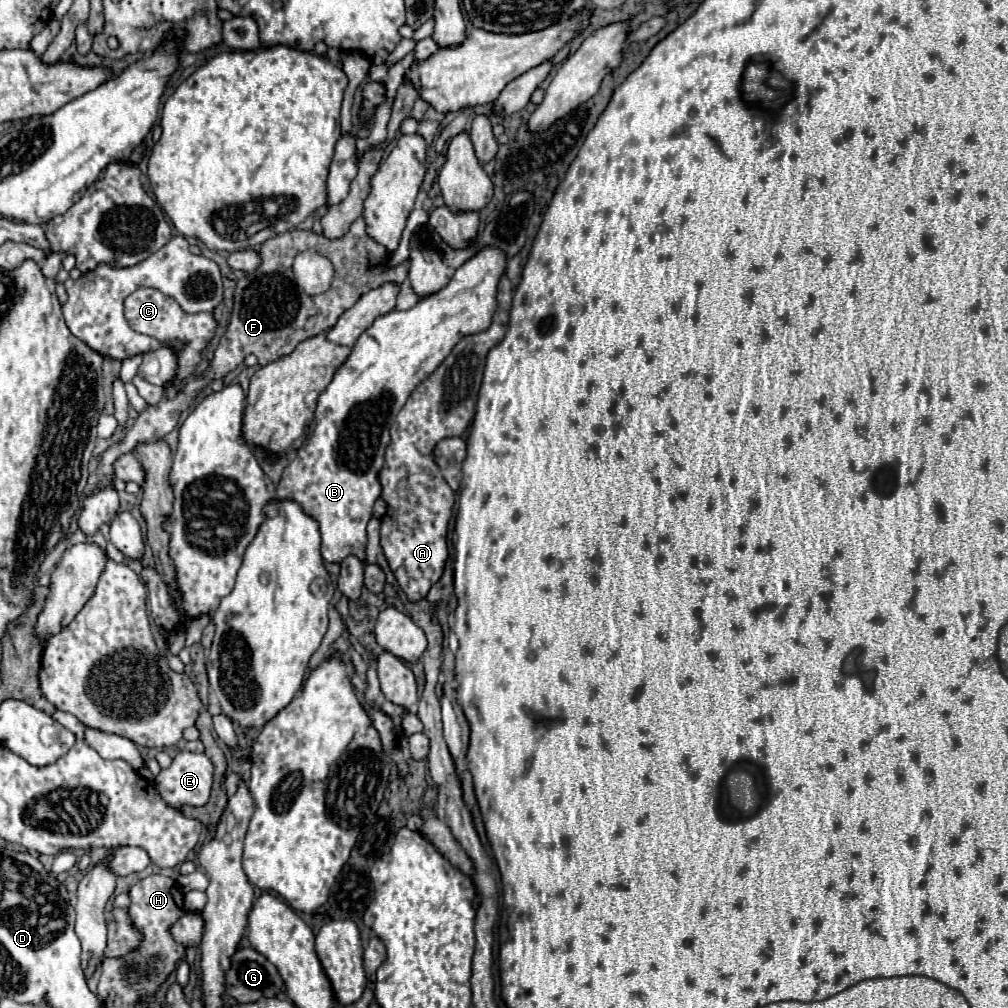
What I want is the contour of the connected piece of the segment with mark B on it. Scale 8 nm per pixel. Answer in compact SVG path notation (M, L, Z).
M481 250L479 254L475 254L475 258L467 260L455 272L451 282L443 290L439 290L439 294L431 294L419 300L411 310L393 310L385 316L379 316L373 326L359 336L351 354L337 368L331 384L319 396L311 434L287 464L283 478L277 484L277 498L297 502L307 516L317 520L323 538L321 556L325 562L341 564L347 556L365 560L365 526L371 520L373 504L381 494L379 470L383 466L385 446L389 442L389 428L415 386L423 382L423 378L427 378L443 362L443 358L447 358L459 338L487 330L495 312L497 280L503 270L505 258L503 254L499 254L499 250Z

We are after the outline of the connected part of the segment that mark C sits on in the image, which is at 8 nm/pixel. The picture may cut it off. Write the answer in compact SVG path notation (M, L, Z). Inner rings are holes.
M139 288L125 300L125 320L135 332L153 336L163 344L175 342L175 340L181 342L181 346L175 348L177 372L169 386L179 386L179 384L183 384L183 380L187 380L189 376L195 374L197 364L201 362L201 352L209 346L209 342L213 340L215 330L217 330L217 320L213 316L213 312L189 314L171 296L165 296L163 292L159 292L155 288Z

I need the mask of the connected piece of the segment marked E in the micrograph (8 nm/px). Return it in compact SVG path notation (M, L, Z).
M181 750L173 758L171 766L161 770L161 774L155 778L159 796L165 800L165 804L169 804L175 810L181 810L183 806L205 806L209 802L211 784L213 784L213 762L205 754L187 750Z

